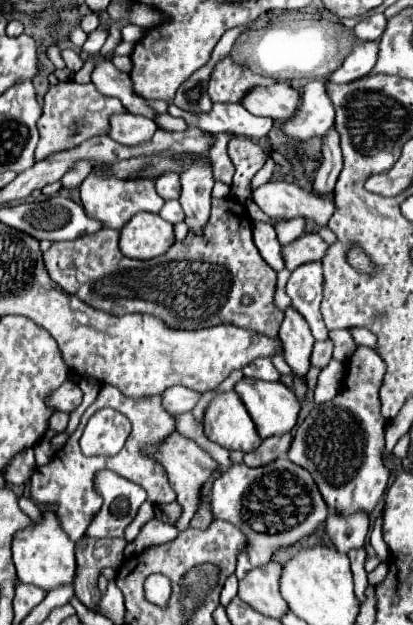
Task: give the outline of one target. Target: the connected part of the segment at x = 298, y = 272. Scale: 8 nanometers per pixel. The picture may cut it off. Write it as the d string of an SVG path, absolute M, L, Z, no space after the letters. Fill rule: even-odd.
M304 263L296 267L286 285L286 293L290 295L292 305L304 315L316 340L326 340L329 337L328 329L320 317L322 285L324 277L320 263Z

